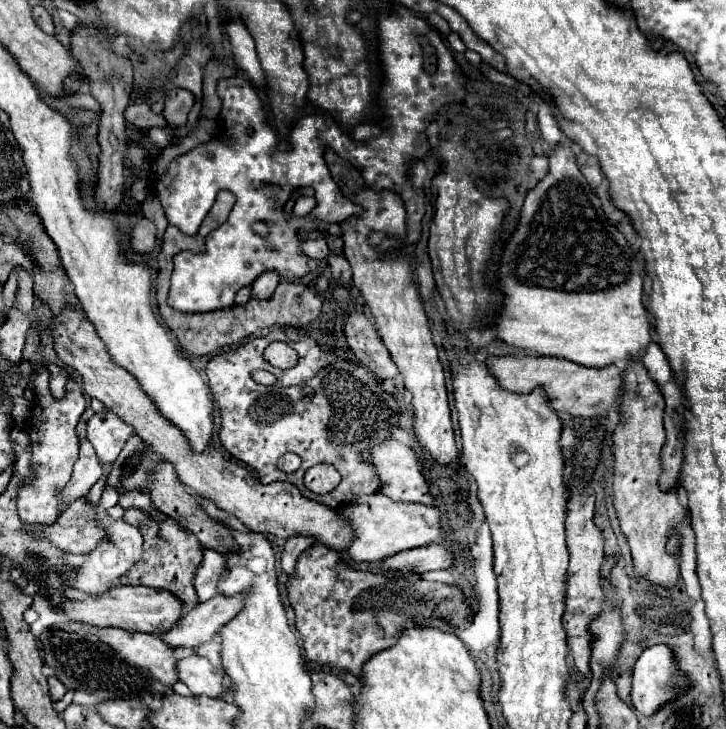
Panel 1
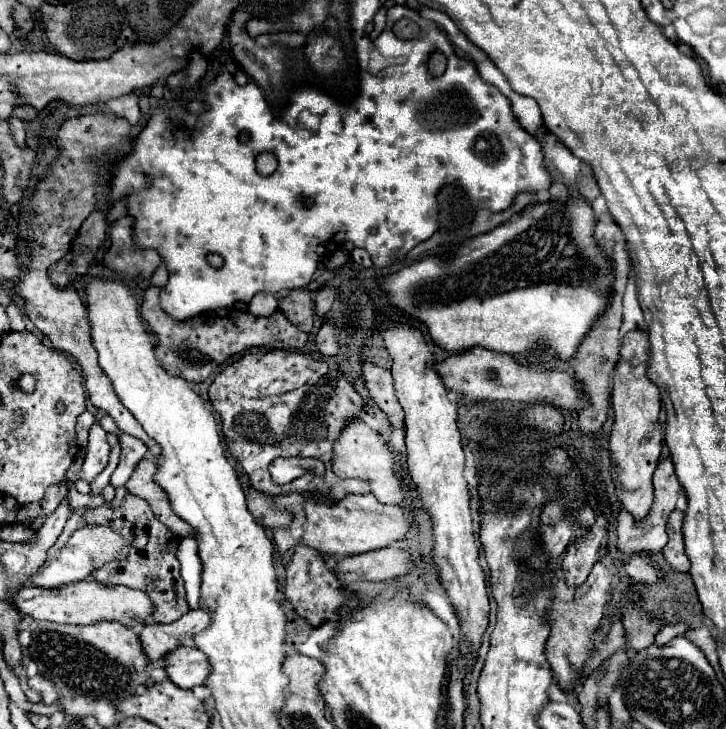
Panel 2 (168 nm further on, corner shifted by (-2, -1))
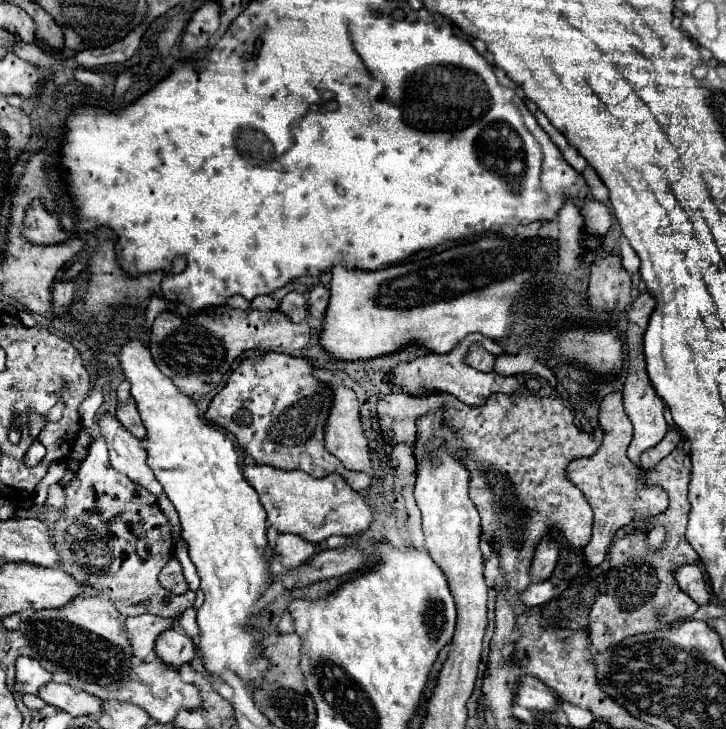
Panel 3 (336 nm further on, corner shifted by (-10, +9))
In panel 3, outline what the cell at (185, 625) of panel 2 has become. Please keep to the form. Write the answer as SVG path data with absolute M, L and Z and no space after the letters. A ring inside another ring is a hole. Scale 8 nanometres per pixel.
M142 614L124 620L124 634L132 646L132 654L136 658L146 658L148 652L154 650L154 638L172 628L172 620L164 620L152 614Z

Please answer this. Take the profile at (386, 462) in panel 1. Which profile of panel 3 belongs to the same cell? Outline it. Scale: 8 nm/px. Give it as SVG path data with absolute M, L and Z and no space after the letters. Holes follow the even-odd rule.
M328 382L328 386L332 388L332 406L330 406L330 416L326 420L324 426L324 446L330 454L334 454L342 466L346 470L358 470L358 472L374 472L374 464L372 464L372 452L368 448L368 440L366 440L366 432L360 424L360 404L354 392L350 392L344 386L338 386L334 382Z

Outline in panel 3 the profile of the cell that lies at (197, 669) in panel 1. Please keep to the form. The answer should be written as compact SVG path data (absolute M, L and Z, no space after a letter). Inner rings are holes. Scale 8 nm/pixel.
M164 630L158 638L156 638L156 654L162 662L172 664L172 666L180 666L186 664L194 658L194 642L192 638L188 638L186 634L182 634L180 630Z

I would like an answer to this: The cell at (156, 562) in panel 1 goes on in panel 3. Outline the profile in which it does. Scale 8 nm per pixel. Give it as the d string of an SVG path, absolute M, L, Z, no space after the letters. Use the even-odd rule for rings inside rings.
M98 436L90 444L88 456L80 464L72 482L64 488L64 494L66 494L66 508L62 510L64 514L54 522L52 528L54 548L62 558L60 568L70 576L78 576L78 584L86 584L84 588L88 588L84 590L86 594L106 594L124 616L138 616L148 612L160 618L174 618L194 604L196 594L191 590L178 595L166 588L160 588L158 574L174 552L170 522L160 512L156 496L152 496L146 488L134 484L132 480L128 480L128 476L116 472L108 464L108 450L102 436Z

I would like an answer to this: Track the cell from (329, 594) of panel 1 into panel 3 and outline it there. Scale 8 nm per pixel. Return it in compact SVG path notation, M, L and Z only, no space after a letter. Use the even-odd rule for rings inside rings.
M278 534L272 550L278 552L276 558L280 560L280 564L290 570L304 564L316 552L316 546L308 544L306 540L300 540L300 536L296 534Z

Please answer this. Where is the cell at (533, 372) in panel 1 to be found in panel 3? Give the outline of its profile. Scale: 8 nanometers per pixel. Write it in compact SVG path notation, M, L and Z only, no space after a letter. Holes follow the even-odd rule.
M468 334L448 354L426 354L426 356L420 356L416 360L410 360L410 362L404 362L404 364L392 368L394 378L390 380L390 384L400 386L404 392L408 392L412 396L418 396L418 394L424 394L424 392L448 392L468 406L482 406L496 392L512 394L518 388L522 388L522 378L518 378L518 376L484 374L484 372L478 372L474 368L468 368L464 364L464 358L466 358L468 346L472 342L480 342L492 354L502 354L502 348L492 338L486 338L482 334Z

